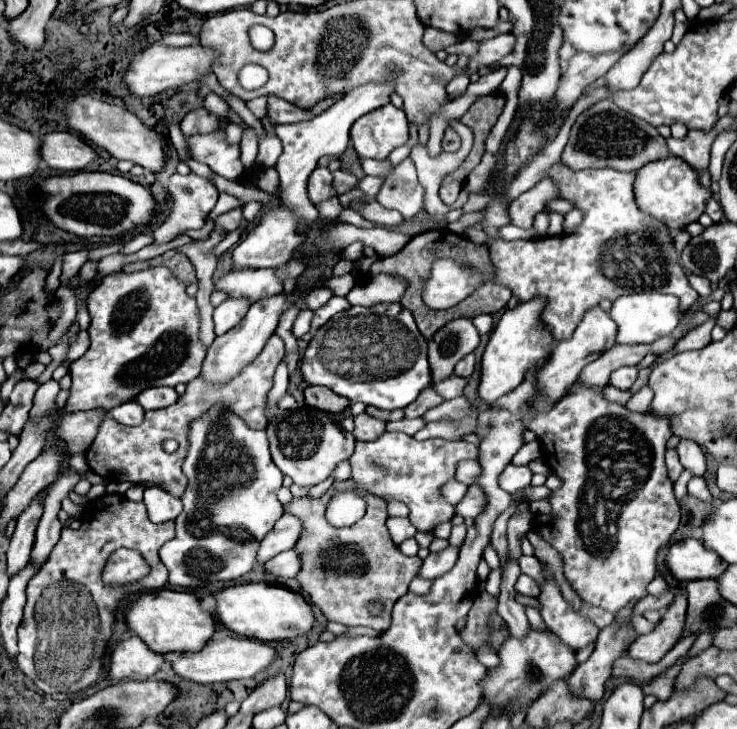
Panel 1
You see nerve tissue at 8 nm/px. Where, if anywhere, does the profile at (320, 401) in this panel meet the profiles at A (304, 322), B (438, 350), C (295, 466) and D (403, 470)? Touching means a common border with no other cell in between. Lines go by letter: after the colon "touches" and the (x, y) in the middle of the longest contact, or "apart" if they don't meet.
A: apart
B: apart
C: touches (318, 408)
D: apart

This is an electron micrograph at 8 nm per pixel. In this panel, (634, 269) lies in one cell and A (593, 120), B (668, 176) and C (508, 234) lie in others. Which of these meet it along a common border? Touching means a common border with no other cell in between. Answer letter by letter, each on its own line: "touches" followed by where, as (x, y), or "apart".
A: touches (596, 168)
B: touches (642, 210)
C: touches (518, 239)

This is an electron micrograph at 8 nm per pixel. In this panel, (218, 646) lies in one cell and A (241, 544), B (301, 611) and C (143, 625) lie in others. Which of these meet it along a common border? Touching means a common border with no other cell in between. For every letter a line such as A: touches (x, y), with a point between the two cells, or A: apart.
A: apart
B: touches (262, 640)
C: touches (187, 650)

